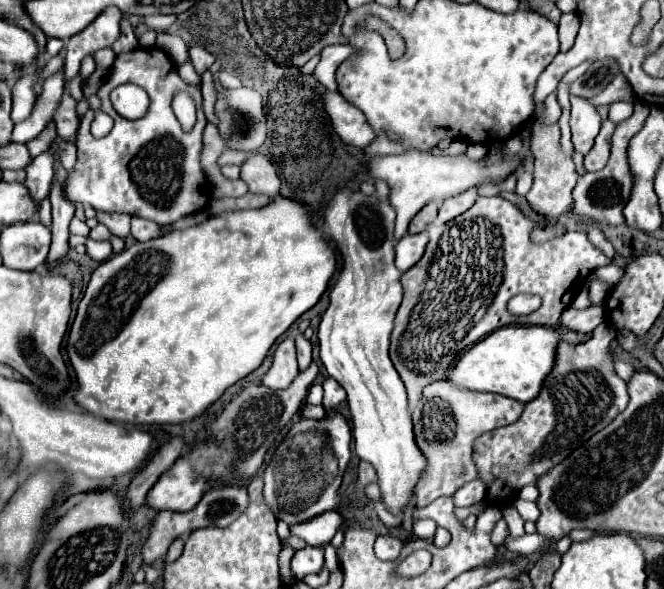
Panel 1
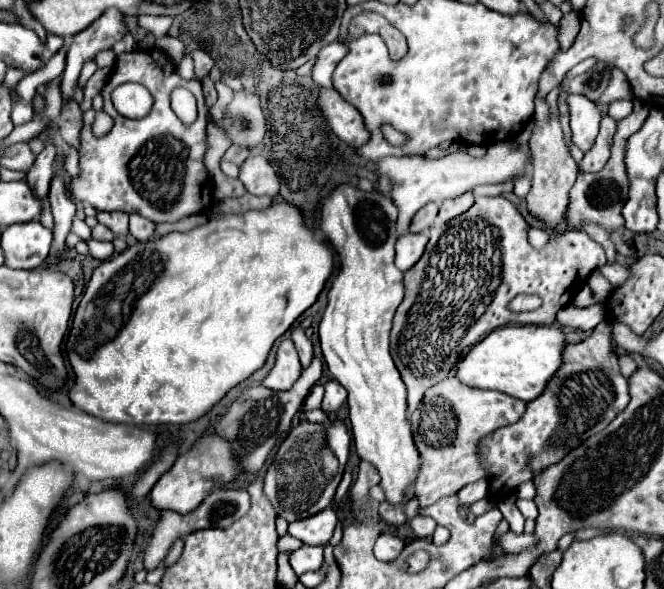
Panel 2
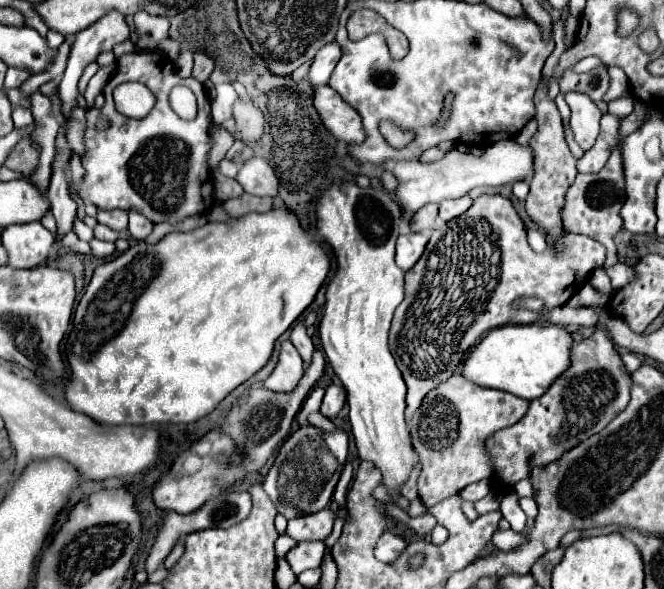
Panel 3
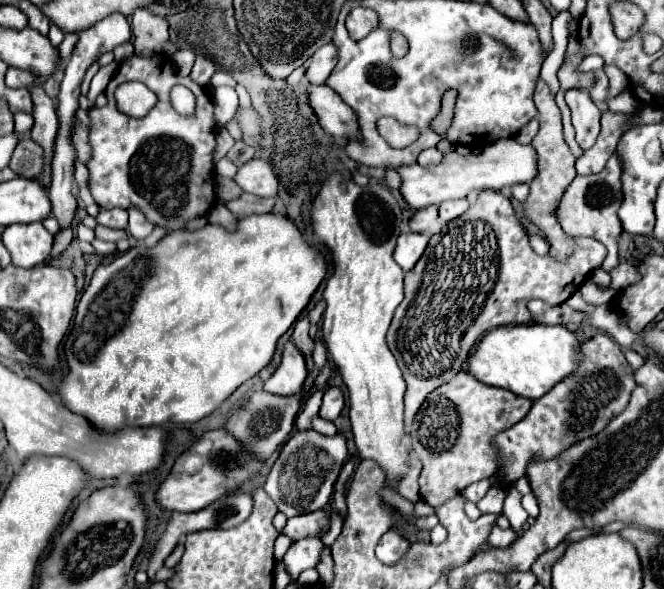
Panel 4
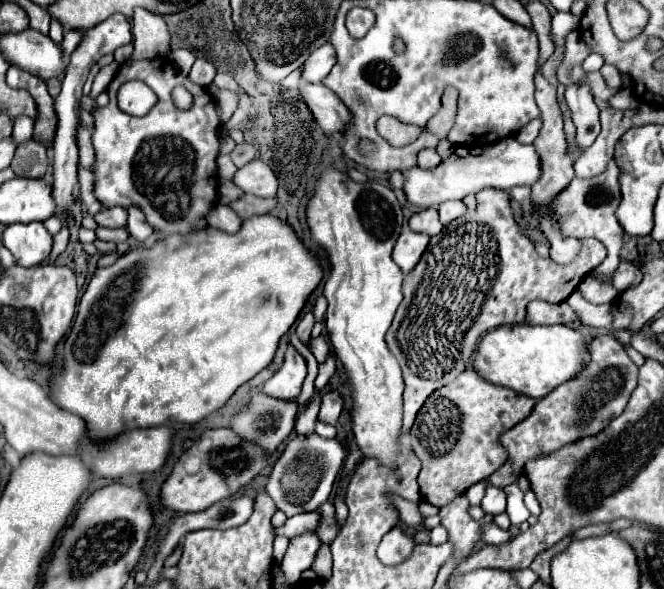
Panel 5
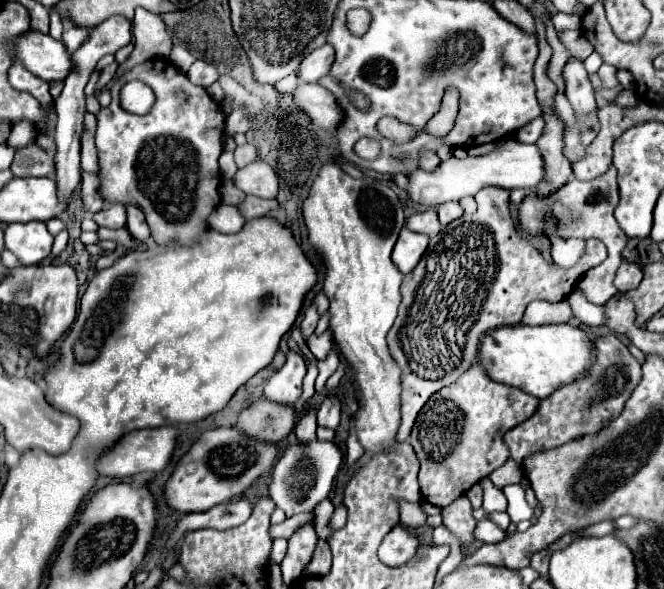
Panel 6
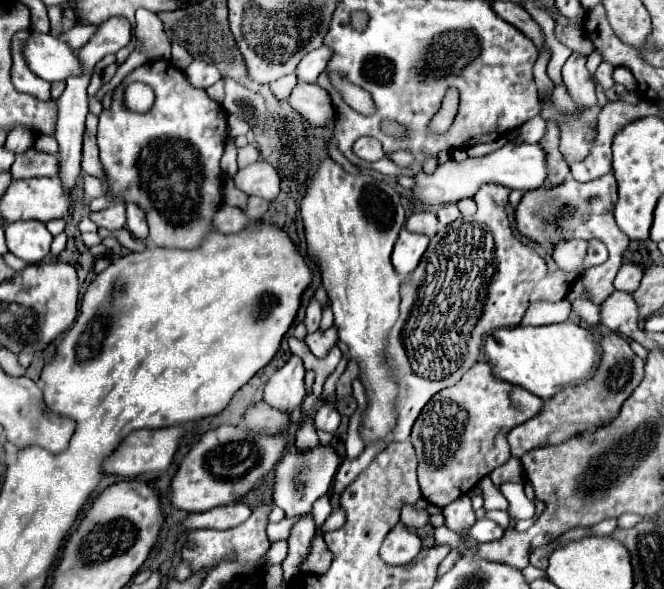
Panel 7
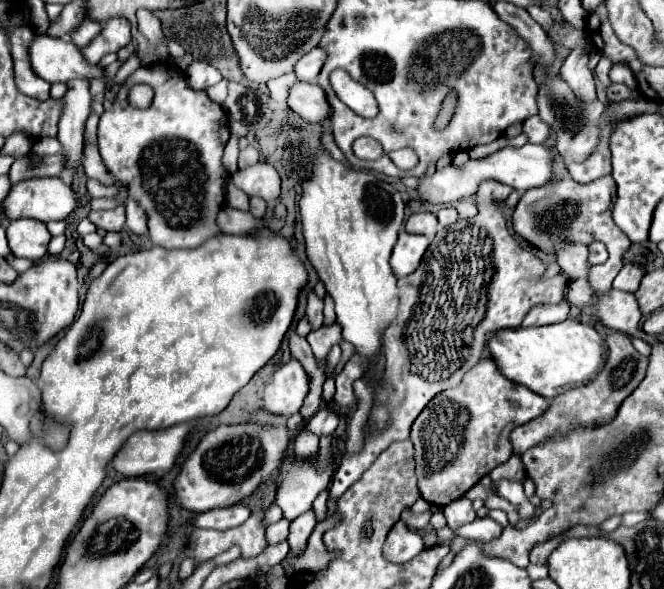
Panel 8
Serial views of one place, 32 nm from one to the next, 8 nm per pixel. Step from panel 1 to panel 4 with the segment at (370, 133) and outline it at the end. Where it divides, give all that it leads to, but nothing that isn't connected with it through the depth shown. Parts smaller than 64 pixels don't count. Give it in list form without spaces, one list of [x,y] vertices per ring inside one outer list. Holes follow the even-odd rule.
[[[326,84],[308,86],[308,96],[314,112],[318,114],[320,126],[334,138],[342,140],[358,140],[360,142],[360,126],[356,112],[344,104],[344,100],[332,92]]]

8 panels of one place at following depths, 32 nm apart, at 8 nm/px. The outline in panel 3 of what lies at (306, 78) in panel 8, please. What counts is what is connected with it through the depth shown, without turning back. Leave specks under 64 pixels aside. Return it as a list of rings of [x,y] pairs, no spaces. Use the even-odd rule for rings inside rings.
[[[336,42],[322,46],[318,50],[312,66],[310,66],[310,80],[312,80],[312,84],[326,86],[328,80],[330,80],[330,74],[334,70],[334,66],[340,60],[340,56],[342,56],[342,48]]]

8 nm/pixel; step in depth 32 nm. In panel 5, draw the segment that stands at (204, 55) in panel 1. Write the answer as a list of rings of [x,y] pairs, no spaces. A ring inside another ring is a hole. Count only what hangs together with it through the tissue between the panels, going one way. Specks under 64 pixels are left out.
[[[196,58],[196,62],[194,62],[194,66],[192,66],[188,78],[190,78],[194,84],[198,84],[198,86],[208,88],[208,86],[212,84],[214,74],[216,74],[214,64],[210,64],[210,62],[204,60],[204,58]]]

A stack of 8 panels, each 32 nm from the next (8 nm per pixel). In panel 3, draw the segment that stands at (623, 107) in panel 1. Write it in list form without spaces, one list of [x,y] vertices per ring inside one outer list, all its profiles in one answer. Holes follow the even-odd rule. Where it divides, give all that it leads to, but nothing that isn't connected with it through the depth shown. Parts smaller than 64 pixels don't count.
[[[632,96],[618,98],[618,100],[608,102],[608,112],[610,112],[612,116],[618,116],[618,118],[628,116],[628,114],[632,112],[632,108],[634,108],[634,100],[632,100]]]

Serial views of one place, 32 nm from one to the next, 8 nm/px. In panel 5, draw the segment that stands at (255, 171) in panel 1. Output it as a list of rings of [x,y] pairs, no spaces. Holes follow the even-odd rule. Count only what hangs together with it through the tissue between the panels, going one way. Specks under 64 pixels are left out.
[[[260,158],[248,162],[244,168],[240,168],[234,176],[234,182],[238,188],[242,188],[248,194],[260,196],[260,198],[274,198],[278,190],[278,180],[272,172],[272,168],[262,162]]]

